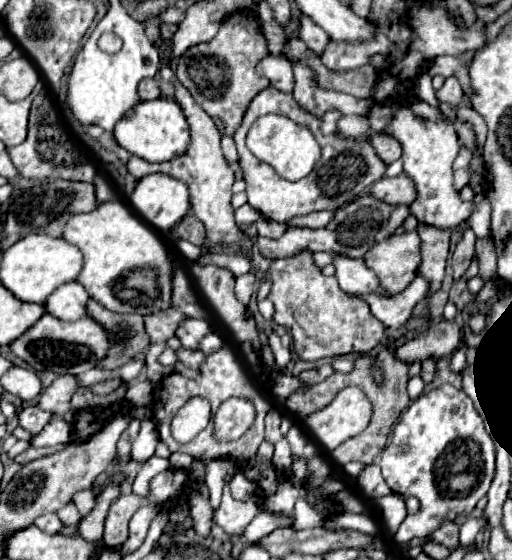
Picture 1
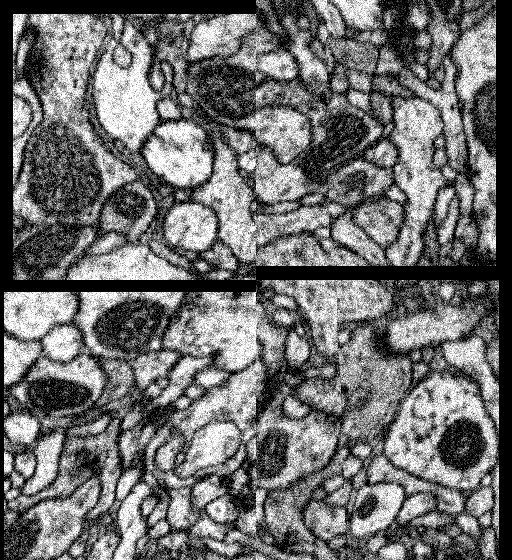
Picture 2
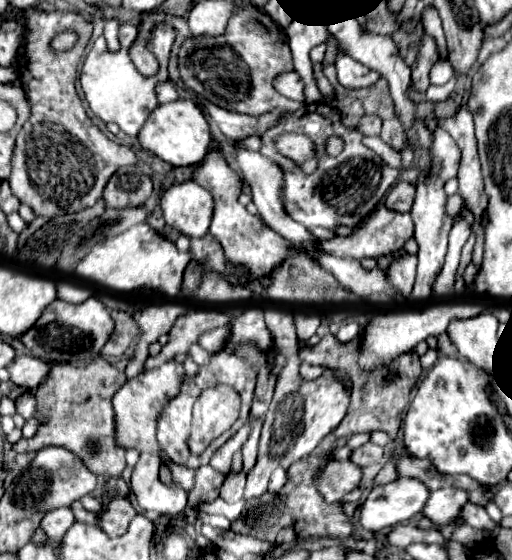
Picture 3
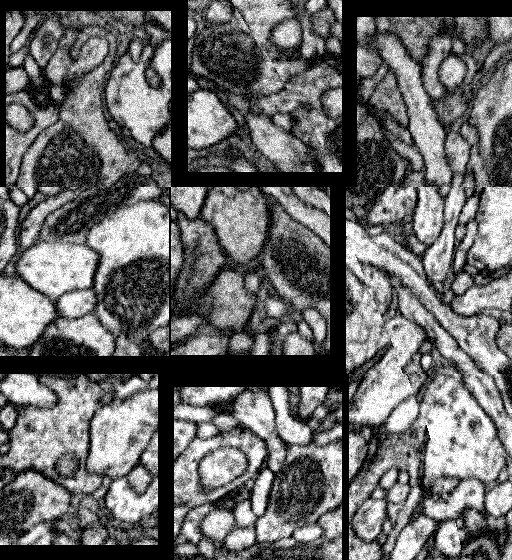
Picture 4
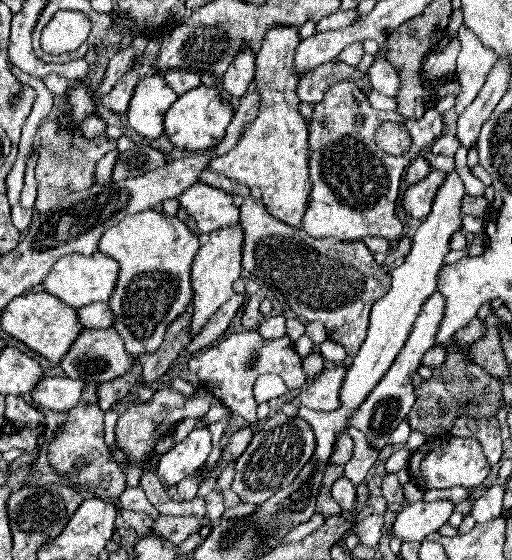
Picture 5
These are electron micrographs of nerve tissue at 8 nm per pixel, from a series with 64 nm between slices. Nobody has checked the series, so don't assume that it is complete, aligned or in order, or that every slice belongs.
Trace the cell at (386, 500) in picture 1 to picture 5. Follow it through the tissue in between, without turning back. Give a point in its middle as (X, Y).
(369, 531)

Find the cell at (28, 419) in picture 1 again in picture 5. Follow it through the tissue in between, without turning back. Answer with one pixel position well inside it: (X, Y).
(17, 408)

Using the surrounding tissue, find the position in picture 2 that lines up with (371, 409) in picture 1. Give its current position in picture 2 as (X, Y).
(380, 386)

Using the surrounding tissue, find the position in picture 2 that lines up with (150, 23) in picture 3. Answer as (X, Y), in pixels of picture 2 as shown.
(155, 38)

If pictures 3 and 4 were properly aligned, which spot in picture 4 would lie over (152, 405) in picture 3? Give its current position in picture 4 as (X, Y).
(136, 425)

